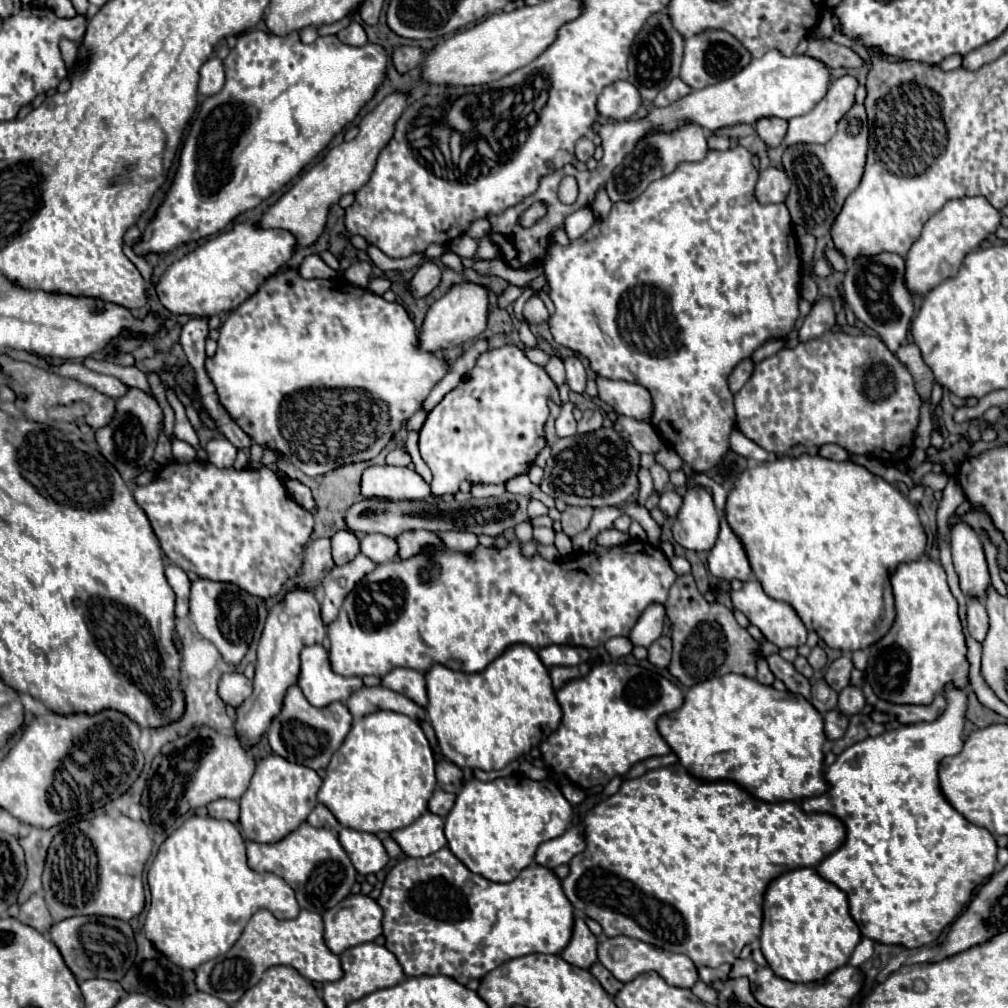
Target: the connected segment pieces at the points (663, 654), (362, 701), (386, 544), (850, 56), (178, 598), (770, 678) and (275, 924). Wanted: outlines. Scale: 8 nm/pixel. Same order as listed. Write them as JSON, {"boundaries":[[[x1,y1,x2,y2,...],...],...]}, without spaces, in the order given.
{"boundaries":[[[661,636,651,644,647,660,657,668,667,668,669,662,671,662,671,648,673,648,671,646,671,638,669,636]],[[383,686,357,690,355,694,351,694,351,698,345,702,345,706,349,708,353,718,363,718,375,710,393,710,399,714,407,714,409,718,415,718,415,720,421,720,425,716,421,706,417,706,409,698,405,698,393,690,387,690]],[[365,534,361,536,361,552,375,564,387,564,397,558,399,544,395,538,385,534]],[[815,34,809,38,807,56,823,62,829,70,835,68,861,68,865,60,851,48,833,44,831,40,817,40]],[[169,564,165,568,165,578,169,580,173,592,175,592,175,616,177,618,185,618,189,614,189,578,187,574,175,566,175,564]],[[760,659,757,662,756,679,764,685,772,685,775,680,775,677,769,670,768,664,764,659]],[[269,910,253,914,239,940,225,956,217,956,195,970,195,986,233,1006,245,990,255,986,261,974,271,966,291,966,311,982,333,982,343,976,339,956,331,954,323,942,323,920,319,914,303,910,293,920,277,920]]]}

